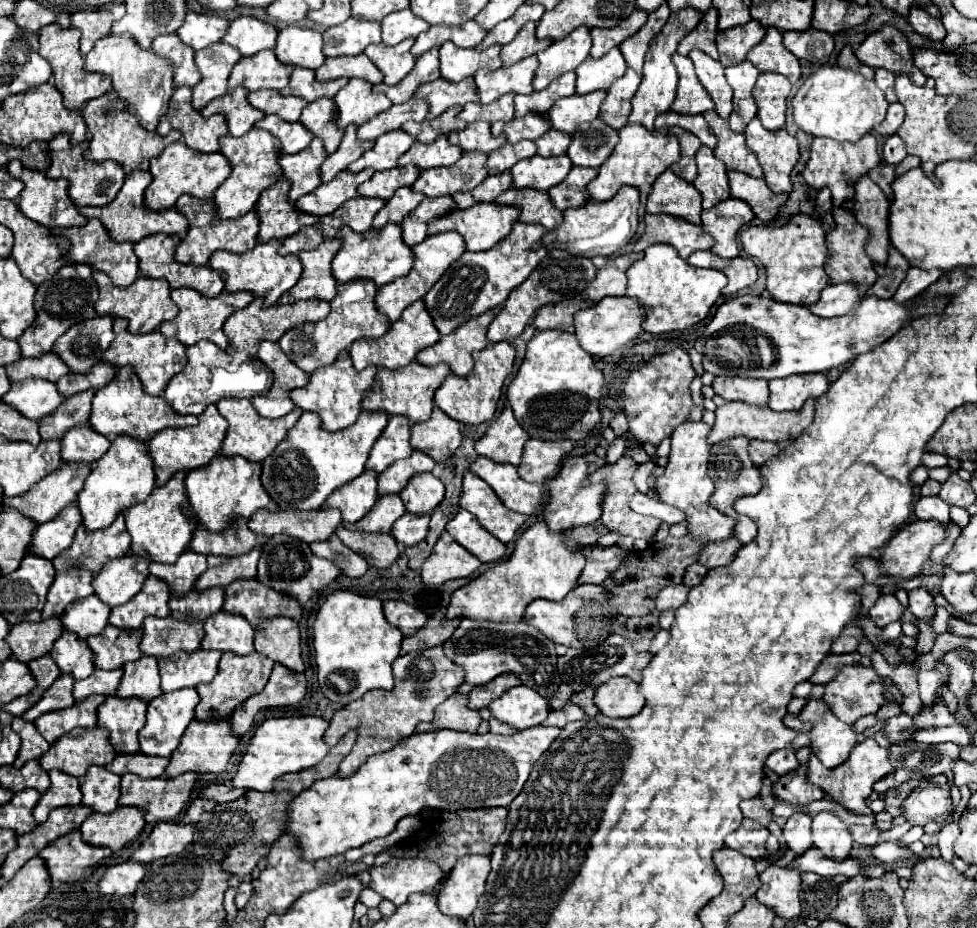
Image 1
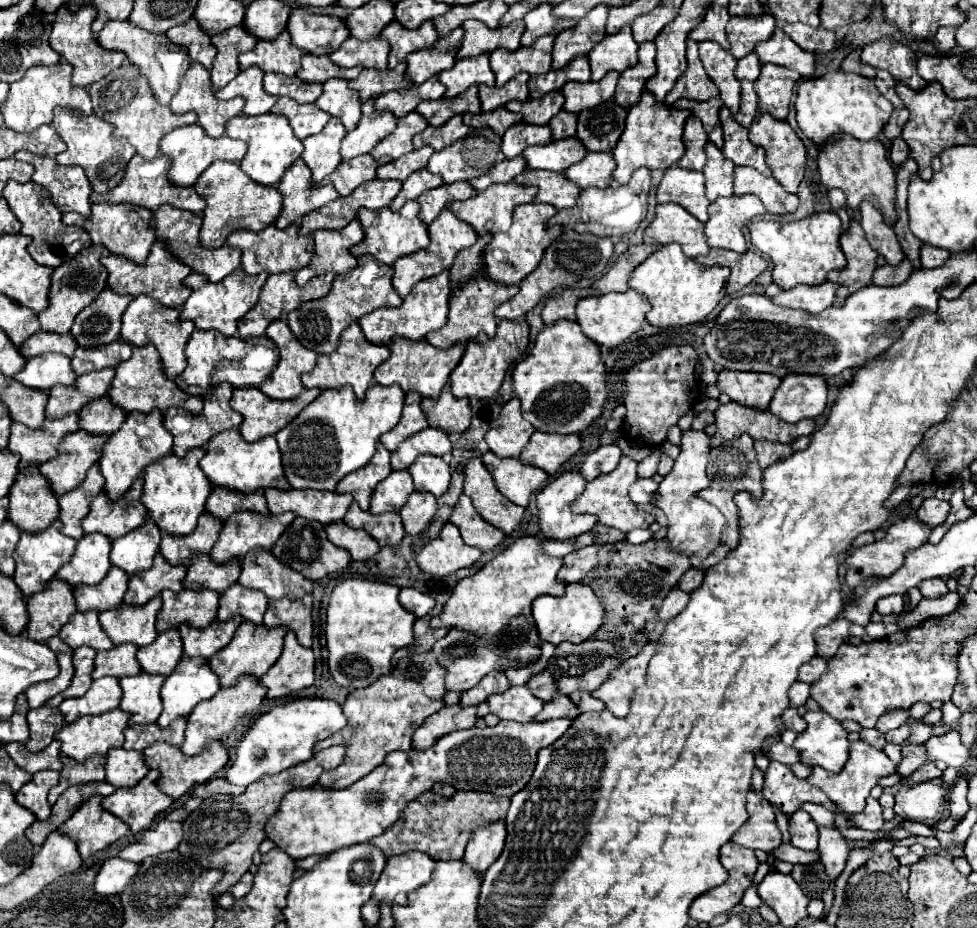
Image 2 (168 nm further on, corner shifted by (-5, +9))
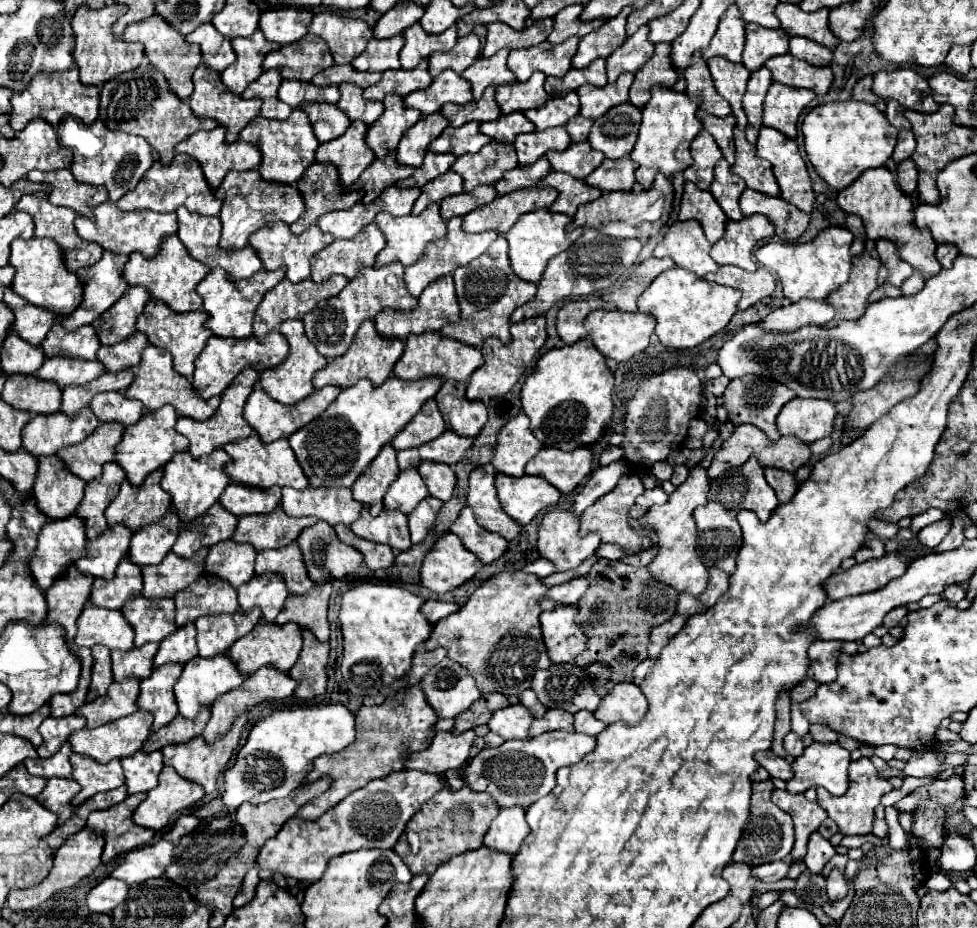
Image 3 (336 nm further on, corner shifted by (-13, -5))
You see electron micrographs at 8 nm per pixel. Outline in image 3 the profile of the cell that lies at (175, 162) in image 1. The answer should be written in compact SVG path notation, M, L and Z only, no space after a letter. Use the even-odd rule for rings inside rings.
M222 126L214 128L212 132L196 132L192 134L190 138L182 140L178 146L176 146L176 154L188 154L190 158L194 158L202 172L204 172L204 178L208 182L208 186L212 190L216 190L220 186L220 182L224 180L224 176L230 172L230 170L254 170L260 166L260 150L252 144L244 144L244 142L234 142L234 144L226 144L224 142L224 130Z

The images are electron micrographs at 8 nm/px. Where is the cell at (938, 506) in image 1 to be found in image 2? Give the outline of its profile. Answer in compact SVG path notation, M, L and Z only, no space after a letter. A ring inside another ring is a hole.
M930 498L930 500L924 500L924 502L922 502L922 506L918 508L916 516L918 516L918 520L924 522L926 526L936 528L936 526L940 526L940 524L946 520L948 512L950 512L950 504L948 504L948 502L938 500L938 498Z

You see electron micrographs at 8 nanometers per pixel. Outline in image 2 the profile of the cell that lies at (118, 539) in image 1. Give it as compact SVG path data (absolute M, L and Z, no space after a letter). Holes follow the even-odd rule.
M140 474L136 482L132 484L130 492L124 494L120 500L108 500L108 496L102 492L100 496L94 498L90 506L88 518L84 518L82 528L86 534L100 532L108 536L110 540L124 536L132 530L136 530L140 524L146 522L148 514L144 504L140 502L142 496L142 486L144 486L144 476Z

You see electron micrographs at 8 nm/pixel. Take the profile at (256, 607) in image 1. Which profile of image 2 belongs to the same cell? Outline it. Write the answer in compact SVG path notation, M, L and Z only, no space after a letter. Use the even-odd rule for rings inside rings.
M254 548L242 558L242 574L238 584L252 590L262 590L270 600L300 598L312 592L312 580L304 578L266 548Z

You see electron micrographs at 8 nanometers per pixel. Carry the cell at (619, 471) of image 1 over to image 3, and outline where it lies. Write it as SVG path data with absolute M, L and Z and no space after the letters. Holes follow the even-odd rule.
M634 474L624 476L612 492L604 494L604 496L598 498L590 508L586 508L586 510L582 512L580 534L596 532L596 534L600 534L602 542L608 542L608 544L620 544L620 546L622 546L624 550L628 550L630 554L640 552L640 550L644 550L644 548L650 548L650 546L652 546L650 538L640 536L640 534L630 526L630 520L628 520L628 512L630 512L630 508L634 506L636 496L642 494L644 490L646 490L646 488L644 488L644 484L642 484L642 480L640 480L638 476L634 476Z

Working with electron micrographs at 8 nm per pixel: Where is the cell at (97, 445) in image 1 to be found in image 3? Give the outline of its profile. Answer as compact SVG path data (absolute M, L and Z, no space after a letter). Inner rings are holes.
M120 392L96 394L90 408L100 422L120 422L124 426L136 424L144 414L144 406L140 402L128 400Z

